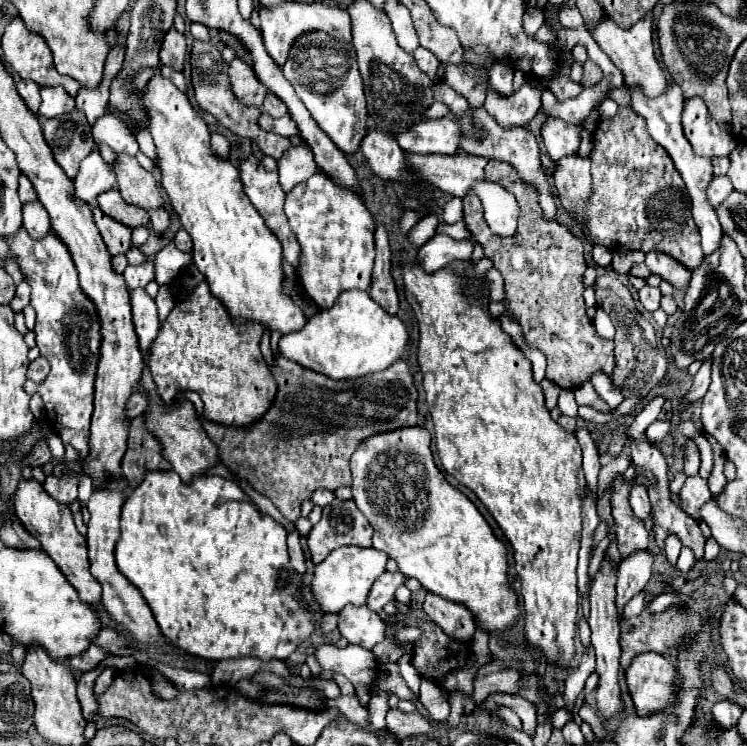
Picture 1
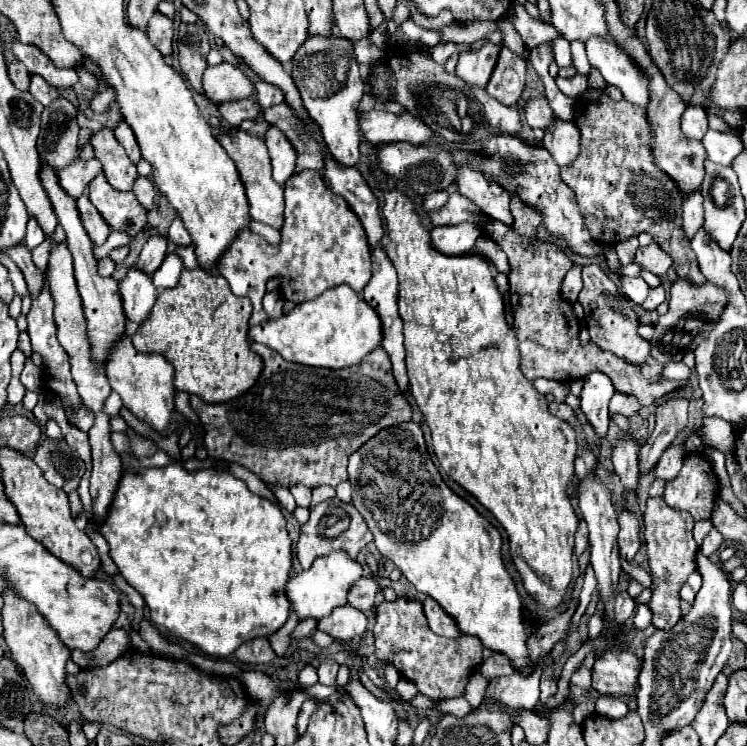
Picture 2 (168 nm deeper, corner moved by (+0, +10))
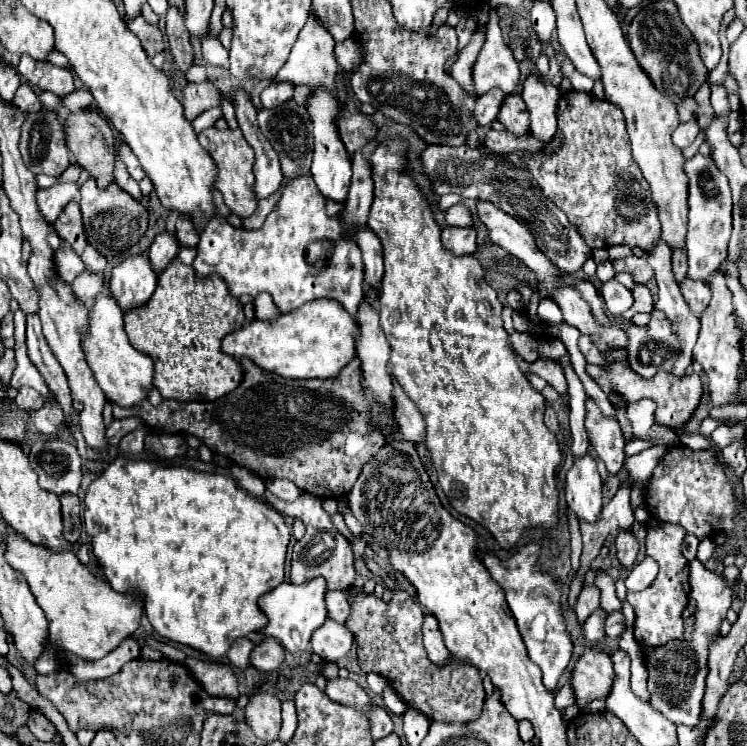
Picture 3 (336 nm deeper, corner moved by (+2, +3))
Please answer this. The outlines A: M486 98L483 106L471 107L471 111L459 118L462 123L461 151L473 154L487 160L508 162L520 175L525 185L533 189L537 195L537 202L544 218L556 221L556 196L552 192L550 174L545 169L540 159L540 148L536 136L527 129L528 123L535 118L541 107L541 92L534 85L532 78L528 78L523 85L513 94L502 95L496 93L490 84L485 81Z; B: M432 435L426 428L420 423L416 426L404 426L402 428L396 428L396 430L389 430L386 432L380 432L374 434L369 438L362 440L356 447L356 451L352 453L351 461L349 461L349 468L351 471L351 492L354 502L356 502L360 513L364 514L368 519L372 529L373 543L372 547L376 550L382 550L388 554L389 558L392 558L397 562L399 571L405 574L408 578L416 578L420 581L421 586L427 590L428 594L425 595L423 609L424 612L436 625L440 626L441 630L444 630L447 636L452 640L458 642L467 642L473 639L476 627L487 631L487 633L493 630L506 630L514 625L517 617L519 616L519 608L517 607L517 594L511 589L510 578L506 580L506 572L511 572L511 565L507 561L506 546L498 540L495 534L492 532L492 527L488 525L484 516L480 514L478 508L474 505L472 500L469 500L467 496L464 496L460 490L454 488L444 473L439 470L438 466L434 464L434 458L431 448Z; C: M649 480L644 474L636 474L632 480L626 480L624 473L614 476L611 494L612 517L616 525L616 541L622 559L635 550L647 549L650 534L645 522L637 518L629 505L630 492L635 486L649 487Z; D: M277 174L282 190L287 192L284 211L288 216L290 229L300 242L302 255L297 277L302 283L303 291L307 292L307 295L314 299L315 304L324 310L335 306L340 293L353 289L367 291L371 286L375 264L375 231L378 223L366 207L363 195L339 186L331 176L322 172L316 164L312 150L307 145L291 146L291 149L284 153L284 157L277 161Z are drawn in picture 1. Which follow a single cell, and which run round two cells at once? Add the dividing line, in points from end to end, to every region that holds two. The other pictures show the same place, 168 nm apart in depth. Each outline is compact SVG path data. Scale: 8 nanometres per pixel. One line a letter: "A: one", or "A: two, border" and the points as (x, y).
A: two, border (483, 106), (502, 127), (507, 129), (526, 127)
B: two, border (428, 592), (431, 591), (447, 599), (463, 603), (471, 611), (474, 621), (478, 625)
C: one
D: two, border (321, 171), (317, 171), (300, 181), (287, 192)

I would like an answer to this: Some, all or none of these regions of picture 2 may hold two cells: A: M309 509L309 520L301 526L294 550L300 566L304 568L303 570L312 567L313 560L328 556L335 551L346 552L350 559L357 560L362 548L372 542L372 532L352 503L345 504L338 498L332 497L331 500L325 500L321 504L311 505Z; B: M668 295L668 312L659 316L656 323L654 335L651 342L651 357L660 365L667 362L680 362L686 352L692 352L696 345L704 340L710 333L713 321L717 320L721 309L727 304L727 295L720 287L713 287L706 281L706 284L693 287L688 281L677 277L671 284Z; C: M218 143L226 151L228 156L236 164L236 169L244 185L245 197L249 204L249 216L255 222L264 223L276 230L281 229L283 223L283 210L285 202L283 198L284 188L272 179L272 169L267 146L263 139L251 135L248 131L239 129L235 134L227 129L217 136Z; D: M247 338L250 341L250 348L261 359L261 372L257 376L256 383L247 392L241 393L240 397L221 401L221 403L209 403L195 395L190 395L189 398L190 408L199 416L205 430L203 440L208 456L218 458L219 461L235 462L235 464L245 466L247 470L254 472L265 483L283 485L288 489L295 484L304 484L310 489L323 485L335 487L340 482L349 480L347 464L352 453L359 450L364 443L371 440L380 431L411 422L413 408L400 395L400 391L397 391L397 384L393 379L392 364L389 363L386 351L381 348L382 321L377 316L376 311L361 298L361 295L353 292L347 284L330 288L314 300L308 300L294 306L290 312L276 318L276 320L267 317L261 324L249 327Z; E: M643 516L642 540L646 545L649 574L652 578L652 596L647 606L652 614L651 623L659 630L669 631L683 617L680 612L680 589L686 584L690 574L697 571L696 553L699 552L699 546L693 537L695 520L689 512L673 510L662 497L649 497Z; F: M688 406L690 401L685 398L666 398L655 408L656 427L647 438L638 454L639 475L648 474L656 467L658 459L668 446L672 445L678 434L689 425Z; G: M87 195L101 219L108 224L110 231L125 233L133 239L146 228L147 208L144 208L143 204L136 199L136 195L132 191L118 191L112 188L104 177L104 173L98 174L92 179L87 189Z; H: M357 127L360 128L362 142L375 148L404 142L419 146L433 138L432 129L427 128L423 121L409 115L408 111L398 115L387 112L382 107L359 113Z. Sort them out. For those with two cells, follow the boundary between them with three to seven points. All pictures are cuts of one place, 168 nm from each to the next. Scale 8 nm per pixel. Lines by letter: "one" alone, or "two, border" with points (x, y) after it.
A: one
B: one
C: one
D: two, border (250, 342), (269, 347), (289, 362), (328, 368), (358, 363), (376, 346), (380, 347)
E: one
F: one
G: one
H: one

